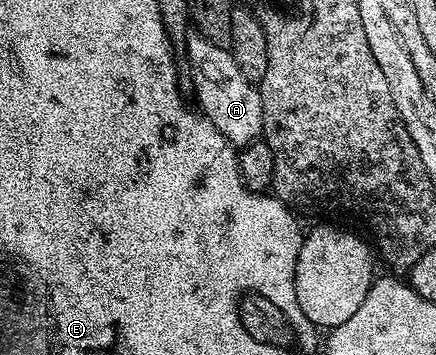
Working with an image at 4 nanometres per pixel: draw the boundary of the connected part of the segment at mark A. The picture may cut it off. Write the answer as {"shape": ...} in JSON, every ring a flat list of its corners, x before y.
{"shape":[[192,34,188,38,187,56,186,75,192,79,190,92,191,95,196,95,196,100,200,103,199,111,204,117,214,122,217,130,234,146,252,144,261,139,264,115,260,89,238,70,238,62,234,62,231,51,214,46,214,42,205,36]]}

